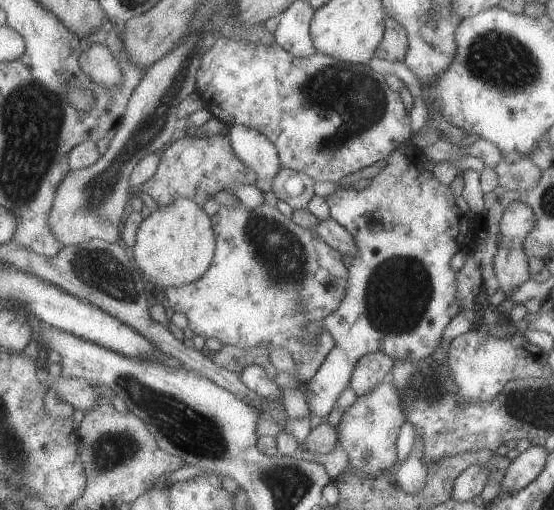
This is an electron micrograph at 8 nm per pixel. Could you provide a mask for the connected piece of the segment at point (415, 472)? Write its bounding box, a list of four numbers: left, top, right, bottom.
[395,436,428,494]

